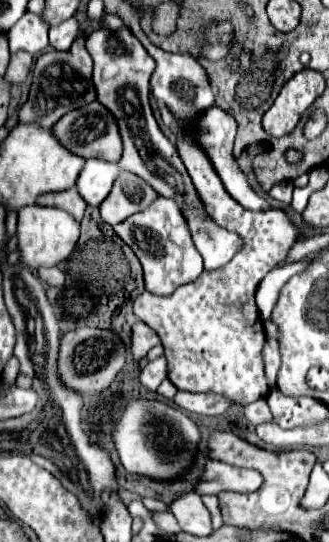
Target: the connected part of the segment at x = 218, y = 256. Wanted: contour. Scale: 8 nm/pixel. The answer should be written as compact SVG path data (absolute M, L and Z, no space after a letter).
M127 27L119 31L111 31L111 29L93 31L87 37L87 51L95 61L93 83L95 83L97 101L103 107L107 107L115 117L123 141L123 155L119 159L119 167L139 175L157 191L157 195L173 199L179 205L187 221L187 227L191 231L193 243L205 261L205 271L221 269L233 259L235 251L239 251L243 241L239 241L235 233L219 227L211 217L207 217L205 205L177 153L177 147L163 135L163 131L159 129L153 117L149 105L149 77L155 69L155 61L147 55L145 47L139 43L139 39L131 35Z

